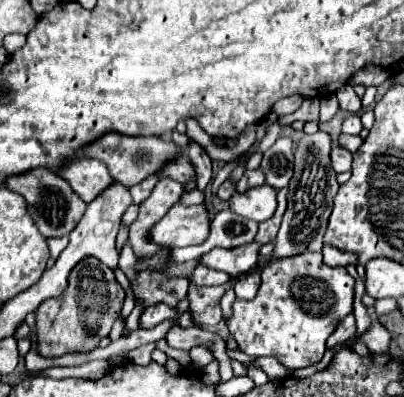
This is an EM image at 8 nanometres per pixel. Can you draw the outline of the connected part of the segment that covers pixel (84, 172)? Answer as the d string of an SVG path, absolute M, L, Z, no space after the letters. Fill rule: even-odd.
M86 157L70 159L64 163L64 167L58 169L58 175L62 175L86 203L94 201L96 195L114 181L102 161Z

